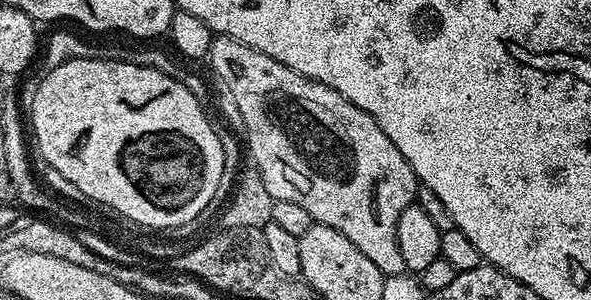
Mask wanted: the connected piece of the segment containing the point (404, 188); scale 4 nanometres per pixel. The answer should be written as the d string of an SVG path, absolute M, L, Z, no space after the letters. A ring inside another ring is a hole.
M214 35L207 64L225 83L241 115L241 124L249 139L248 155L249 152L253 155L252 163L259 170L263 186L267 186L267 194L271 194L273 201L295 202L306 208L316 223L331 226L331 230L339 230L339 234L351 238L351 242L379 266L382 276L406 272L403 253L399 250L397 223L399 214L416 201L419 181L407 158L399 154L399 146L379 130L379 122L375 122L367 110L359 110L359 106L347 102L347 98L331 86L307 78L291 70L291 66L283 66L283 62L275 62L275 58L230 36Z

